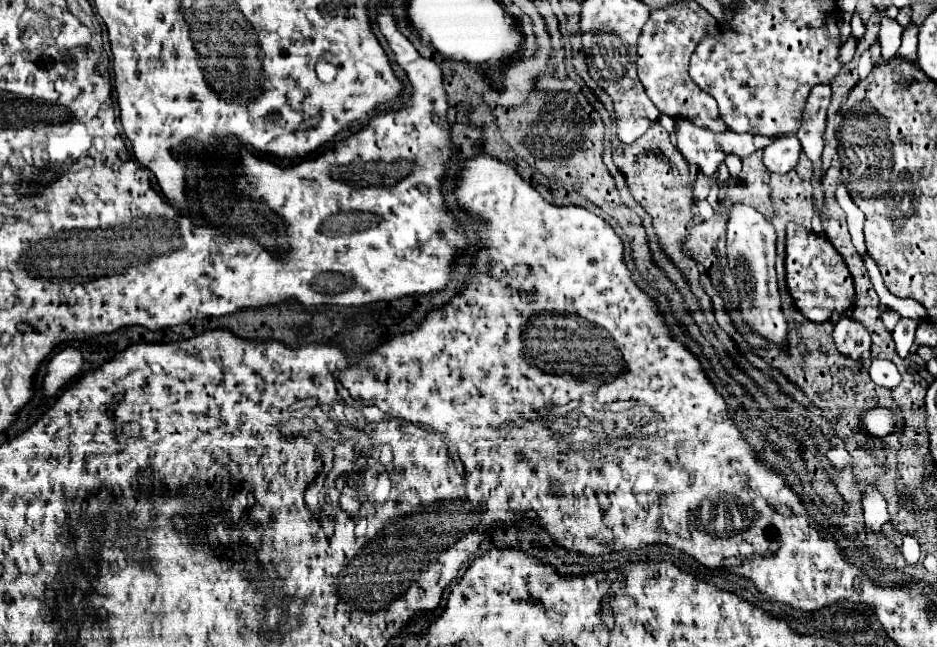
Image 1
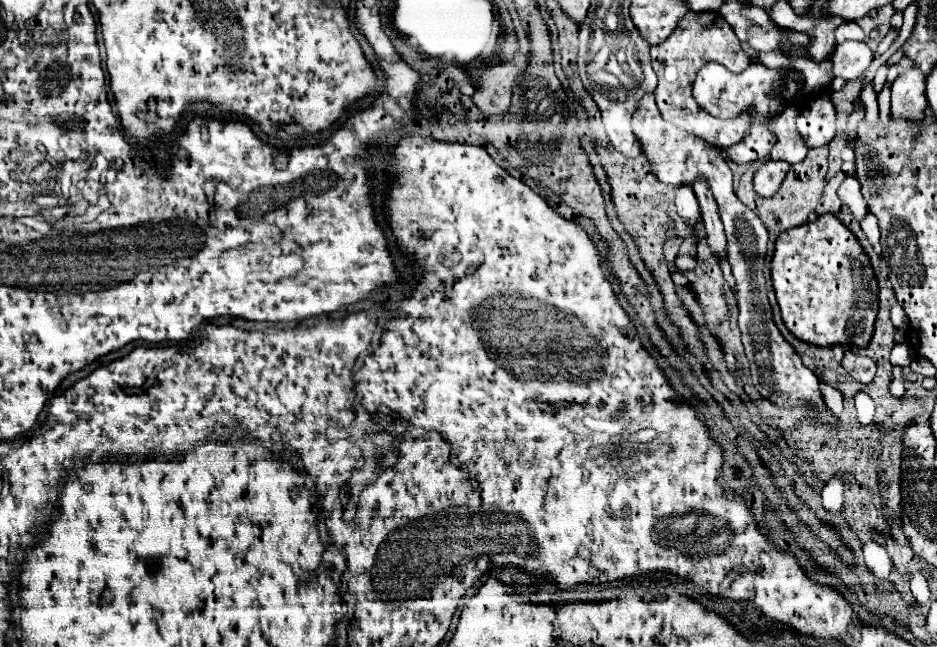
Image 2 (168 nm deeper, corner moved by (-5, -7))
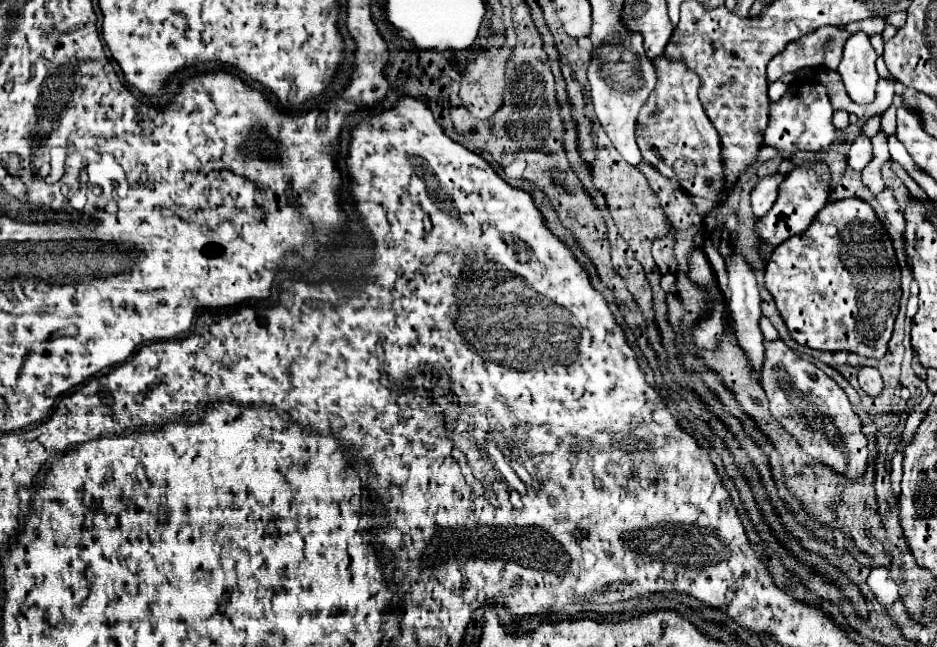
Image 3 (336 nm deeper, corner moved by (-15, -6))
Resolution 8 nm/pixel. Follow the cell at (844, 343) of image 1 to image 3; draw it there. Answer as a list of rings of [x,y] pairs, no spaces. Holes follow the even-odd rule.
[[[862,367],[858,371],[858,383],[860,383],[862,391],[870,397],[876,397],[882,393],[882,377],[880,377],[878,369],[874,369],[874,367]]]

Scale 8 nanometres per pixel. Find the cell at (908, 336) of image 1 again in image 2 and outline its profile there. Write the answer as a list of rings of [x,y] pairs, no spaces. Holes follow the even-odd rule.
[[[894,366],[894,380],[890,384],[890,392],[894,396],[902,396],[904,394],[904,368],[902,366]]]

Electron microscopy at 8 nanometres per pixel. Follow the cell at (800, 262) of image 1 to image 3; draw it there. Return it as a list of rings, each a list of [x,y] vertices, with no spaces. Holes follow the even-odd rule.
[[[840,199],[828,203],[804,233],[778,245],[766,263],[764,287],[774,297],[776,309],[796,343],[820,351],[850,351],[872,359],[886,355],[902,295],[900,265],[888,231],[866,201]]]

